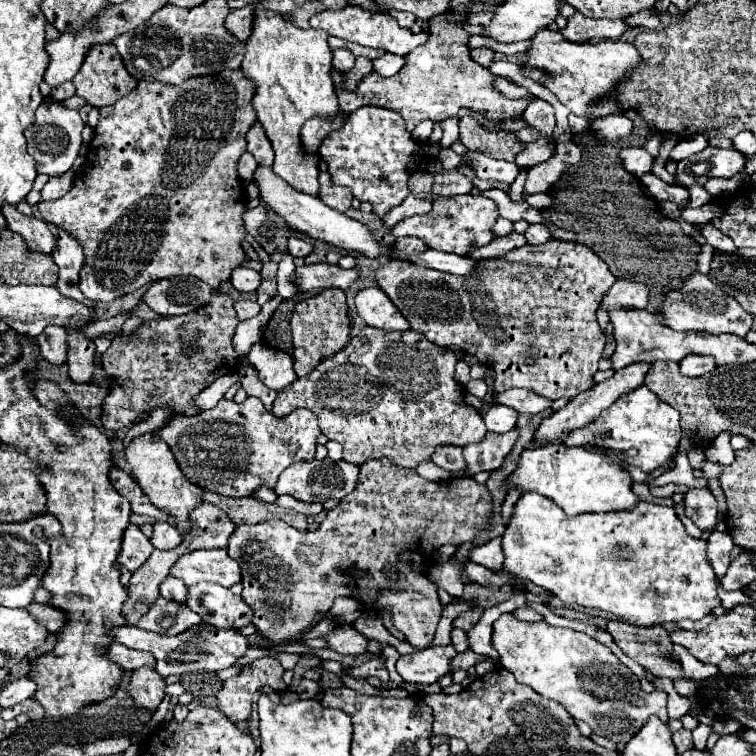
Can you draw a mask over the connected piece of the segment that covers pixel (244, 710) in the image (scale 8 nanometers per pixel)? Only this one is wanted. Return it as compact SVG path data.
M265 656L247 664L237 676L223 682L223 688L217 694L217 706L233 720L245 722L251 716L253 696L269 686L277 692L285 690L283 682L283 666L277 658Z

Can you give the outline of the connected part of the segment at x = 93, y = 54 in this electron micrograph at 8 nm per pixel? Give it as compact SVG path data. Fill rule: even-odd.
M109 42L109 44L95 44L85 60L83 60L83 66L81 70L75 74L73 78L73 84L77 88L77 96L85 98L85 102L89 102L91 106L97 106L97 108L103 108L103 106L109 106L109 104L115 104L119 98L123 98L129 90L133 90L137 86L137 80L131 78L123 66L123 60L119 56L119 52L115 50L115 44Z

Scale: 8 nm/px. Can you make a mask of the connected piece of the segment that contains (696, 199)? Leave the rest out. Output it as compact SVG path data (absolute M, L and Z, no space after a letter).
M689 186L689 202L687 202L687 206L689 208L699 208L699 206L703 206L703 204L707 204L711 200L711 196L705 192L705 188L703 186Z

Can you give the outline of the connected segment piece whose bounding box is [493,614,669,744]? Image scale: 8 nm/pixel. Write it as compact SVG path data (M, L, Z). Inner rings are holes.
M503 614L493 624L493 646L499 652L501 666L513 672L517 682L559 702L575 720L587 722L597 736L625 744L645 726L649 716L669 722L667 692L643 692L639 678L605 644L583 632L553 628L545 622L521 622Z

